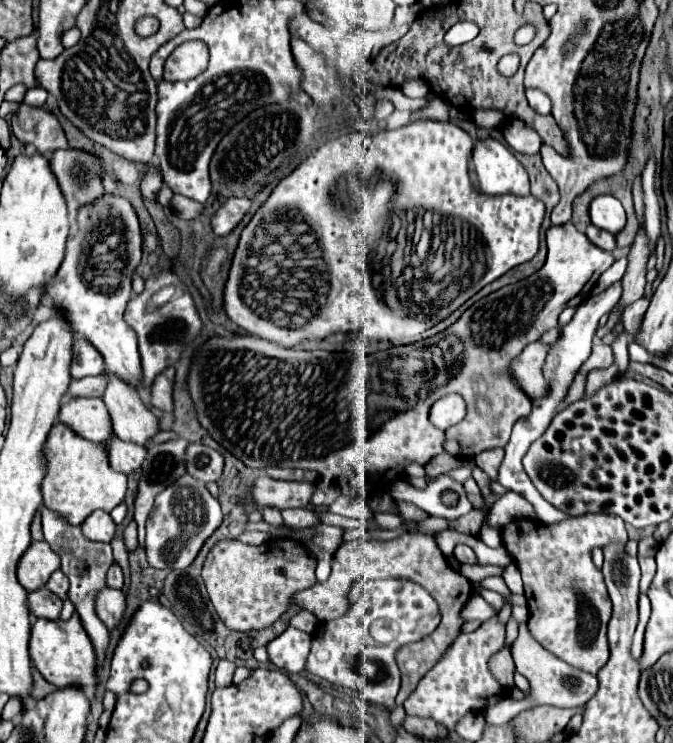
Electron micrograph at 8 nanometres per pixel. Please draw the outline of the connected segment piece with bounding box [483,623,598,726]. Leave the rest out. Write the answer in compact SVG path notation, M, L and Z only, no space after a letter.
M526 624L519 625L518 639L514 641L514 645L510 647L512 651L512 659L516 665L516 671L522 673L528 681L530 681L530 695L523 700L516 700L511 696L505 696L500 703L494 707L490 707L483 711L485 720L496 726L508 723L518 713L530 707L538 705L552 705L552 707L580 707L584 705L598 689L598 679L596 675L584 673L580 669L574 669L572 665L560 661L558 657L554 657L550 651L546 651L530 633Z

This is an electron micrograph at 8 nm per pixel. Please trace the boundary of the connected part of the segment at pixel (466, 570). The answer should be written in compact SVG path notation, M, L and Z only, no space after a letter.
M462 565L460 567L460 573L462 575L466 575L470 581L474 581L474 583L478 583L478 581L482 581L482 579L486 579L486 577L490 577L490 575L502 575L504 573L504 567L492 567L492 565Z

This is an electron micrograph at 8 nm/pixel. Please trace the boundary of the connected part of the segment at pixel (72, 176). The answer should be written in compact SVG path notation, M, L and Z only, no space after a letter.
M58 149L50 155L50 169L62 189L70 211L94 205L104 197L102 163L96 155L80 149Z

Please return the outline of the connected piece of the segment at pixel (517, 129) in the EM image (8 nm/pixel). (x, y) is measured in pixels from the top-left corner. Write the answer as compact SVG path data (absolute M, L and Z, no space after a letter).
M513 120L503 131L506 143L512 150L522 154L537 154L542 147L540 137L520 120Z

